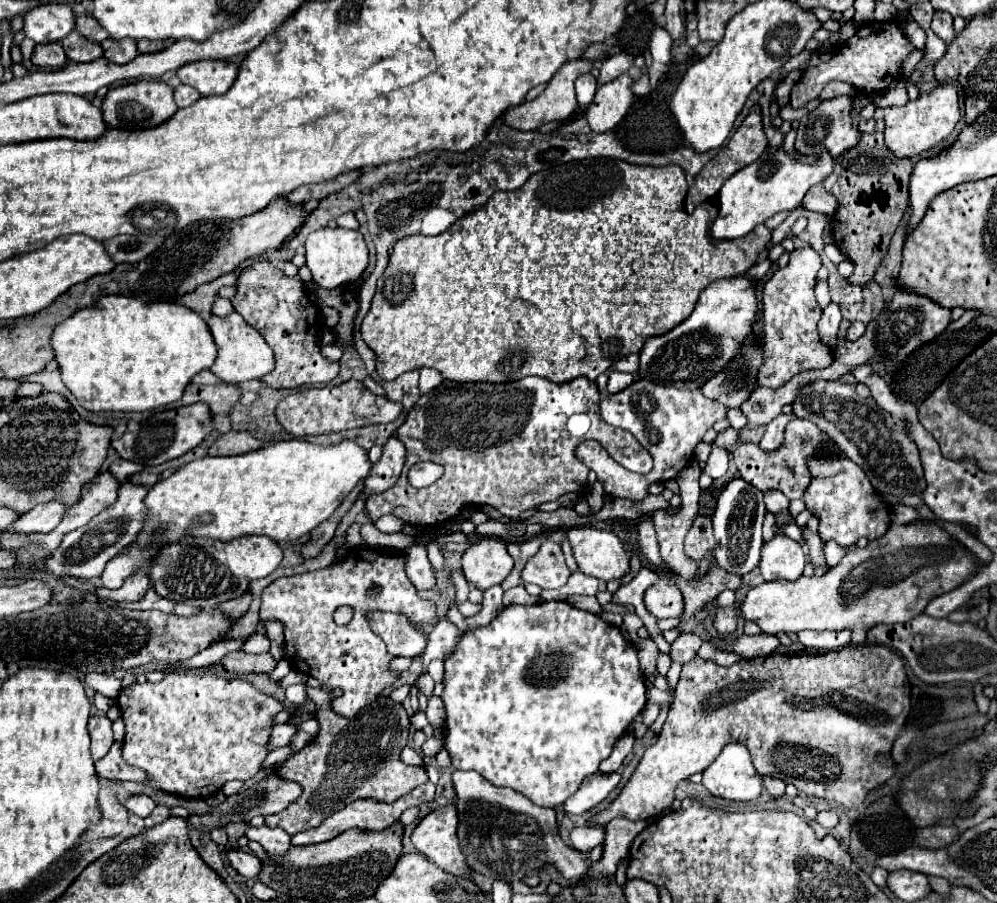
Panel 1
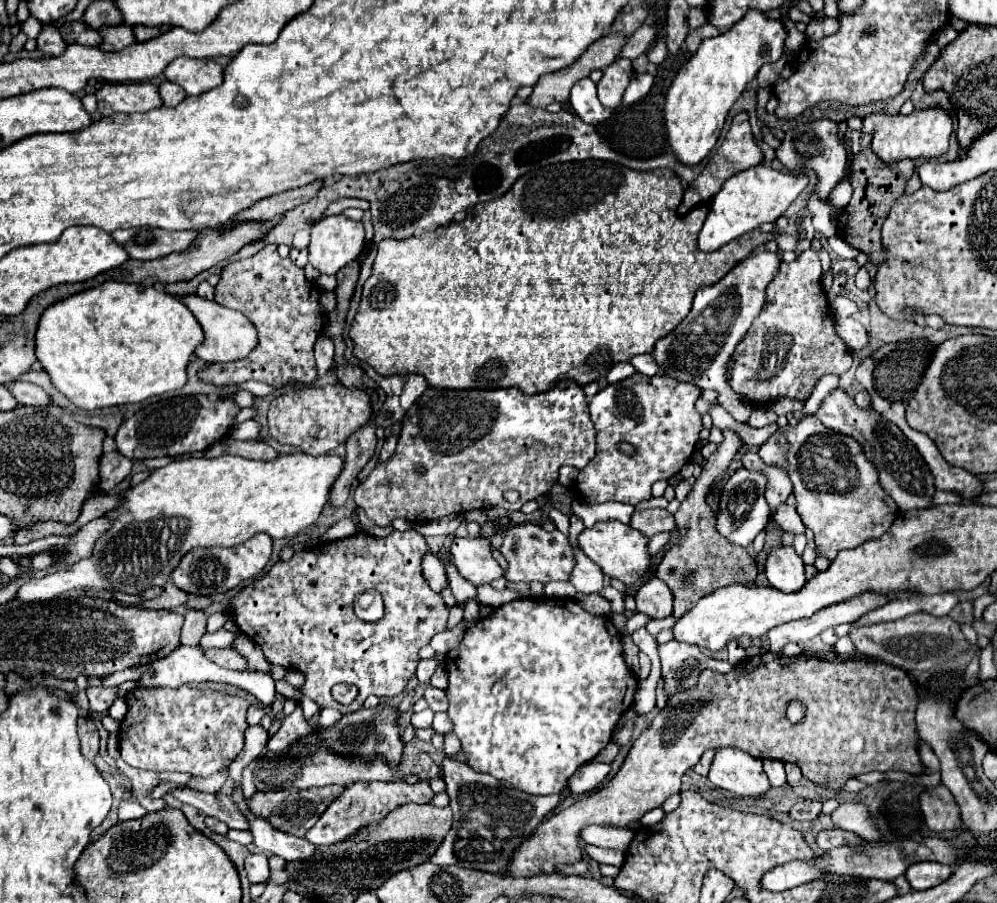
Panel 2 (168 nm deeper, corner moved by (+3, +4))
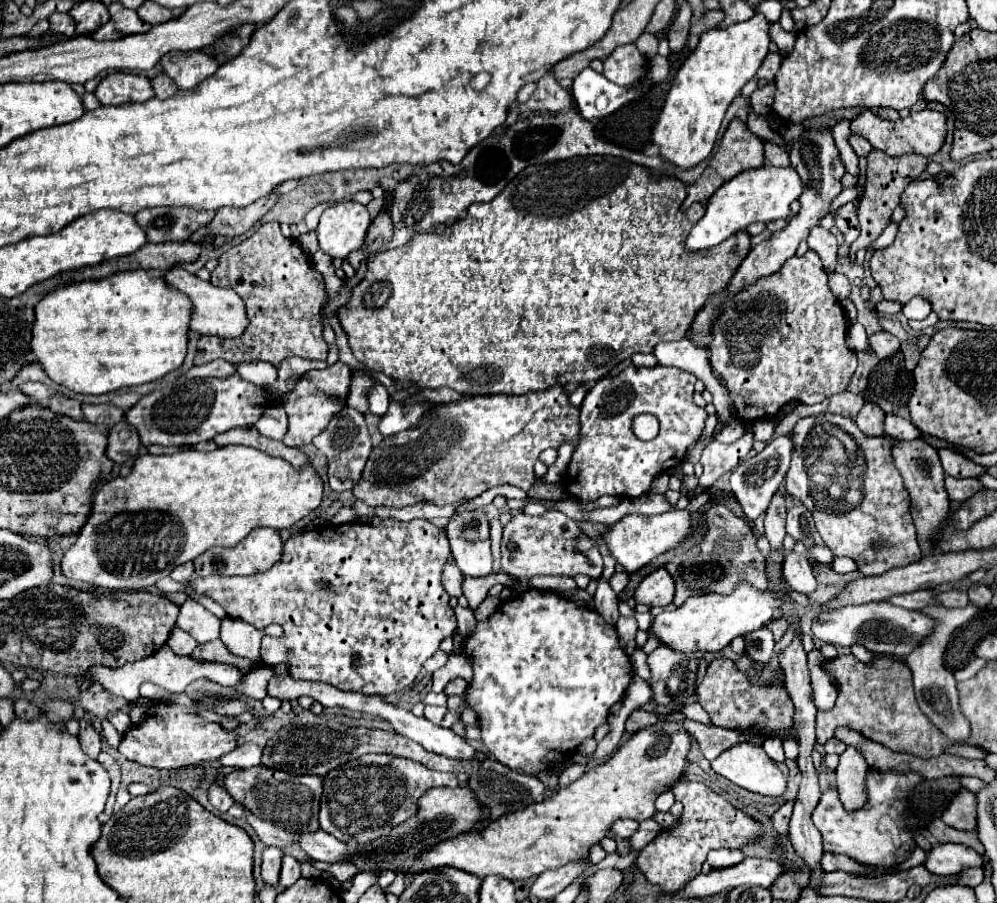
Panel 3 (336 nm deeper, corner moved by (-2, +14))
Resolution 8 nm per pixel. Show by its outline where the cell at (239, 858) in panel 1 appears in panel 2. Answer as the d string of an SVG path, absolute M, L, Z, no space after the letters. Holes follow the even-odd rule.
M250 854L246 858L246 872L252 884L260 884L266 882L270 878L270 866L268 866L268 858L264 854Z

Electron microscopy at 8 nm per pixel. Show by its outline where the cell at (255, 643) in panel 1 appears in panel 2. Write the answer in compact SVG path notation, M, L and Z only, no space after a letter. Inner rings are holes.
M220 628L218 632L204 632L198 646L202 650L208 650L208 648L230 648L232 642L234 642L236 634L226 630L226 628Z

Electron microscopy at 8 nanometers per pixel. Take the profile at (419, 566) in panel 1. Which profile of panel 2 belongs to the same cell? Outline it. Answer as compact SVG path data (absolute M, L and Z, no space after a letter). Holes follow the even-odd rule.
M434 554L424 556L424 578L428 580L434 592L442 592L444 588L448 588L446 570L444 570L444 564L438 560L438 556Z

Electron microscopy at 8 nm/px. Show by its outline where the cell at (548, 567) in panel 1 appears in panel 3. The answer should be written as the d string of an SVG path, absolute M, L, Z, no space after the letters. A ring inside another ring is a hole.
M549 510L543 516L529 516L519 512L503 528L501 540L501 570L515 580L527 582L531 576L549 574L549 576L575 576L587 574L599 578L603 570L603 558L599 552L599 542L585 536L575 520L567 518L563 512Z

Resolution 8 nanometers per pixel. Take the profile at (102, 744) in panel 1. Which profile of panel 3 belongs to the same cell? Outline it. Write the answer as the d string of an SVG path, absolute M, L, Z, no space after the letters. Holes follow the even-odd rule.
M79 720L81 722L81 730L79 730L79 740L81 740L81 746L83 746L83 752L89 756L89 758L97 758L99 752L101 752L101 736L97 734L97 730L93 728L91 722L87 720Z

